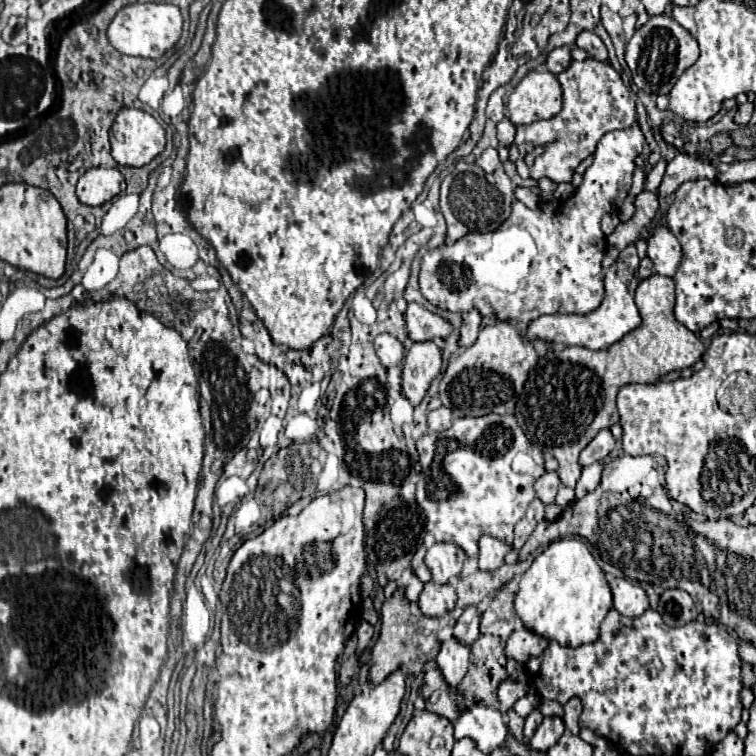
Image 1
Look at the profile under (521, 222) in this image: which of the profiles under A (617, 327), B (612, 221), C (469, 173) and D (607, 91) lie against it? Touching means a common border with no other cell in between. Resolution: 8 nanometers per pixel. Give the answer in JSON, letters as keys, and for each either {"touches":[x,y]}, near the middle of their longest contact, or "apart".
{"A":{"touches":[574,313]},"B":{"touches":[600,223]},"C":{"touches":[487,231]},"D":{"touches":[609,132]}}

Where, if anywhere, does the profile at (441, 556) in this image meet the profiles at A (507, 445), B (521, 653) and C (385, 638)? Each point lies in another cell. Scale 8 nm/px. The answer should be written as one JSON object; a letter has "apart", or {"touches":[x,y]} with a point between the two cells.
{"A":{"touches":[455,545]},"B":"apart","C":"apart"}

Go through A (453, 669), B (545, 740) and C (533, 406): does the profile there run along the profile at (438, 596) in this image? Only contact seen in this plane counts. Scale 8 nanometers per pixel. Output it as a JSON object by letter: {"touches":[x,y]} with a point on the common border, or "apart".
{"A":"apart","B":"apart","C":"apart"}

